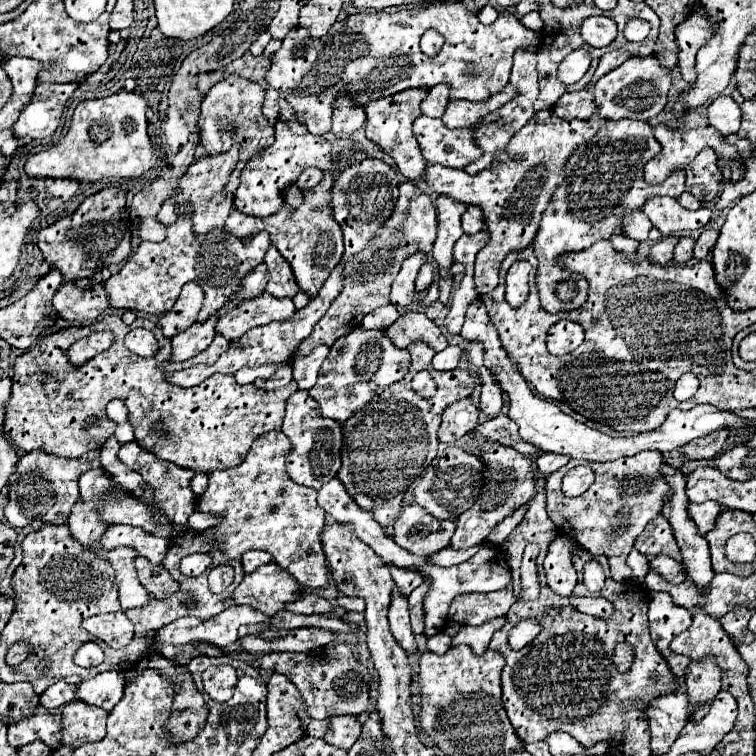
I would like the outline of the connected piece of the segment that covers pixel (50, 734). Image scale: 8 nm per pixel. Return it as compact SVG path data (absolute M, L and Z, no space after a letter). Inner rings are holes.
M37 713L9 725L9 745L23 747L33 741L43 741L51 749L59 747L61 717L51 713Z

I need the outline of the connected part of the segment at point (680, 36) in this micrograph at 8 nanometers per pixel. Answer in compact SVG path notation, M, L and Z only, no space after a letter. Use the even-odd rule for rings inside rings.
M697 3L697 7L693 9L693 13L675 29L675 37L677 37L677 45L679 45L679 69L681 69L681 77L693 85L697 73L695 73L695 55L699 51L701 45L705 45L709 41L709 37L713 37L715 25L707 21L705 9Z

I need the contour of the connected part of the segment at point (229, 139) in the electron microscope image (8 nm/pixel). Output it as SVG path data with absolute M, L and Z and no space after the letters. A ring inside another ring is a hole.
M231 75L225 81L213 85L209 89L209 93L205 95L203 103L201 103L201 117L199 117L199 133L201 133L201 145L207 149L207 153L225 153L227 149L231 149L233 143L241 145L241 153L239 153L239 165L235 167L235 171L231 173L231 179L227 183L227 191L235 191L239 187L239 175L245 167L245 163L259 153L261 149L267 149L269 145L273 145L275 141L275 129L271 127L271 123L265 119L265 115L261 113L263 107L263 97L265 91L261 85L251 83L243 77Z

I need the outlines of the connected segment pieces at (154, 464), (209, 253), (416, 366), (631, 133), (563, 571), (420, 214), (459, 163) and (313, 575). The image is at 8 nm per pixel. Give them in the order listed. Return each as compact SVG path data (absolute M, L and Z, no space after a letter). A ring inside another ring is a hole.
M131 441L131 443L125 443L121 449L119 449L119 459L127 465L127 467L131 467L133 471L137 471L137 473L141 473L143 475L143 481L153 489L153 497L155 497L155 501L153 501L153 505L171 521L171 523L175 523L175 525L187 525L187 519L189 519L189 515L195 511L195 495L193 495L193 491L191 491L191 479L195 477L195 473L193 471L189 471L189 469L181 469L181 467L177 467L177 465L173 465L173 463L169 463L169 461L163 461L163 459L157 459L153 453L149 453L147 449L143 449L143 447L139 447L135 441Z
M181 215L173 225L169 225L167 237L161 243L143 241L123 269L103 283L109 297L109 307L125 311L133 309L161 317L175 305L181 287L189 281L195 281L205 293L197 321L205 323L233 299L233 295L239 291L241 279L263 261L269 245L269 233L265 231L239 239L223 229L213 229L197 237L191 229L191 217Z
M417 341L407 349L411 353L411 369L403 381L393 383L389 387L377 389L371 403L367 403L361 411L353 413L343 427L343 447L341 447L341 469L337 477L345 485L347 493L355 499L361 509L367 509L375 515L375 519L387 527L393 523L401 511L403 495L409 485L431 465L437 455L437 429L441 423L441 413L451 403L471 397L475 389L475 379L469 371L453 369L453 371L435 371L431 359L435 355L429 345ZM419 371L429 371L437 393L429 399L415 395L411 387L411 379Z
M605 121L601 129L593 135L591 141L585 145L579 145L565 163L565 181L557 187L553 193L543 219L541 227L537 231L537 237L533 241L533 251L539 259L537 267L537 289L541 297L541 305L549 313L559 311L573 311L581 307L587 301L589 283L583 281L577 289L577 297L569 303L561 303L555 297L555 285L561 279L579 279L577 273L567 271L561 265L561 255L571 251L581 251L591 247L599 239L611 239L613 235L623 233L623 217L625 213L633 209L643 209L645 201L651 197L679 197L683 191L695 193L697 199L707 205L719 197L721 191L721 169L717 165L717 155L711 147L705 147L685 171L675 171L669 175L669 179L661 185L649 185L643 179L643 167L649 159L653 159L661 151L661 145L653 137L653 127L645 121ZM685 173L687 173L687 185L685 185Z
M559 535L545 557L545 575L547 575L547 585L551 587L553 593L557 595L571 595L575 583L577 583L577 573L571 563L571 549L573 541L565 535Z
M401 183L399 199L397 199L393 213L389 215L389 221L385 221L385 225L381 225L381 229L379 229L377 237L373 237L371 245L367 245L361 253L357 253L357 257L353 257L345 263L343 291L335 297L329 311L315 325L313 333L297 347L293 357L307 355L317 345L331 347L339 337L343 337L351 329L359 327L367 313L371 313L377 307L389 305L389 291L391 291L395 275L401 269L401 261L405 261L405 257L409 257L417 251L429 255L433 249L435 233L437 233L437 215L435 215L435 205L431 203L429 195L423 195L423 191L415 183Z
M421 115L413 123L413 131L427 163L465 169L465 165L473 163L481 155L481 149L473 141L473 127L449 129L441 119Z
M269 431L269 433L263 433L261 437L257 437L241 465L231 467L231 469L223 469L223 471L215 471L209 475L209 487L199 497L197 509L203 513L211 513L211 515L217 515L217 513L223 515L221 523L207 529L205 533L211 539L217 539L213 543L227 557L241 559L243 553L253 551L253 549L267 551L267 553L271 553L273 561L279 567L293 573L293 577L297 581L301 581L301 585L311 587L311 589L319 589L319 587L329 585L329 569L327 569L325 553L321 551L321 543L319 543L319 533L325 527L325 511L317 505L317 491L315 489L301 487L289 479L287 469L285 469L285 455L289 453L289 447L291 447L289 439L281 431Z

